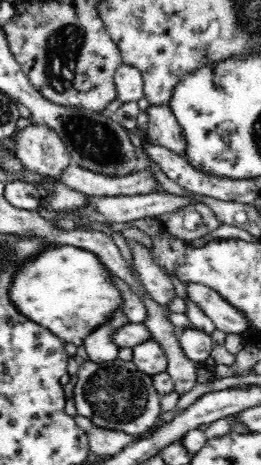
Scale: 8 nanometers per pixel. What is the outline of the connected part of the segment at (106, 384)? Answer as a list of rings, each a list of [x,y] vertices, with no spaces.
[[[118,357],[109,362],[94,363],[87,358],[78,366],[74,405],[77,415],[87,417],[96,427],[123,431],[140,438],[158,427],[158,417],[162,413],[161,395],[153,387],[152,376],[138,370],[133,361]]]

